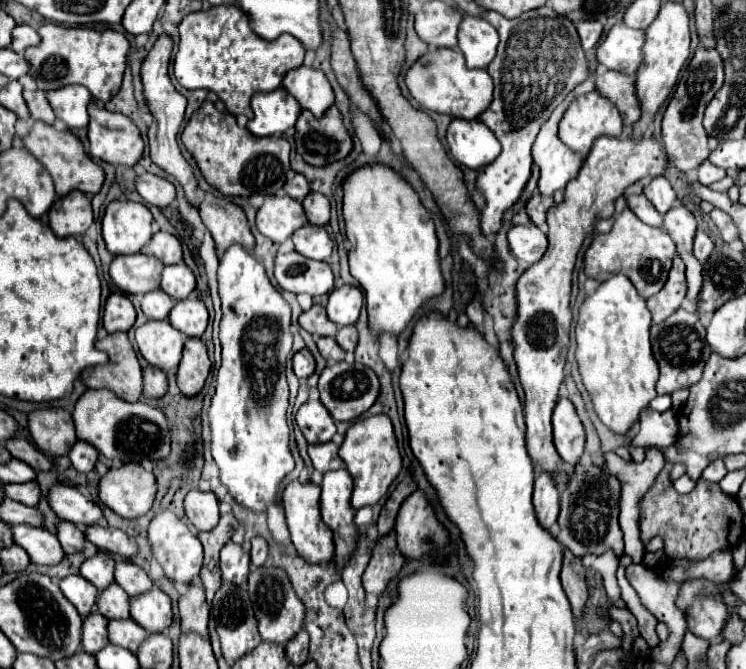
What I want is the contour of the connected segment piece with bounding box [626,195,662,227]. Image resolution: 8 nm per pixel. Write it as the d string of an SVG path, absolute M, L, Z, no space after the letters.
M626 195L626 201L640 221L644 221L646 225L662 227L662 215L652 207L652 203L644 195Z

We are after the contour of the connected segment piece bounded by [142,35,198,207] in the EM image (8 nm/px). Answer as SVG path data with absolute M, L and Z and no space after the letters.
M160 35L158 41L154 43L154 47L150 49L150 53L146 55L144 63L142 63L142 83L144 83L144 95L146 95L146 103L150 113L154 115L154 121L148 129L150 133L150 159L168 175L172 175L184 189L186 193L186 201L196 207L196 189L198 189L198 181L194 177L194 169L188 165L188 161L184 159L180 145L178 145L178 131L180 125L184 121L184 109L186 109L186 97L182 93L176 91L176 87L170 81L168 75L168 65L170 65L170 53L172 53L172 39L168 35Z

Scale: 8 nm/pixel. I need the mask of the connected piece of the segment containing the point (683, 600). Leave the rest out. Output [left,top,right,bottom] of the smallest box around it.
[676,579,730,641]

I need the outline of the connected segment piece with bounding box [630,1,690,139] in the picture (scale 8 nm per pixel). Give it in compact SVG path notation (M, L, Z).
M666 1L666 3L662 3L660 13L654 19L654 23L646 29L644 61L636 73L636 95L638 95L640 105L642 105L642 119L632 129L632 133L630 133L632 139L640 139L644 135L654 113L666 101L672 87L676 85L678 73L680 73L684 61L688 59L688 55L690 55L690 17L688 17L682 3Z

